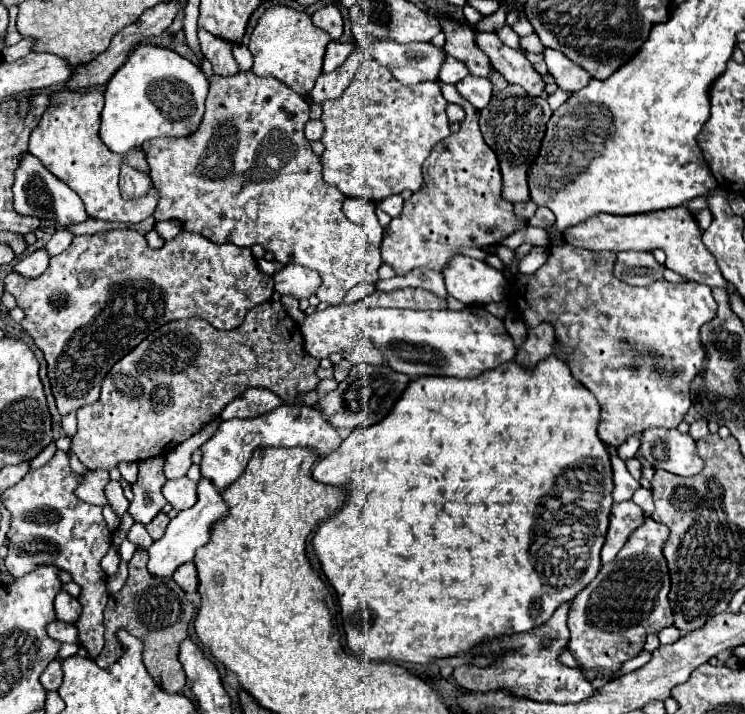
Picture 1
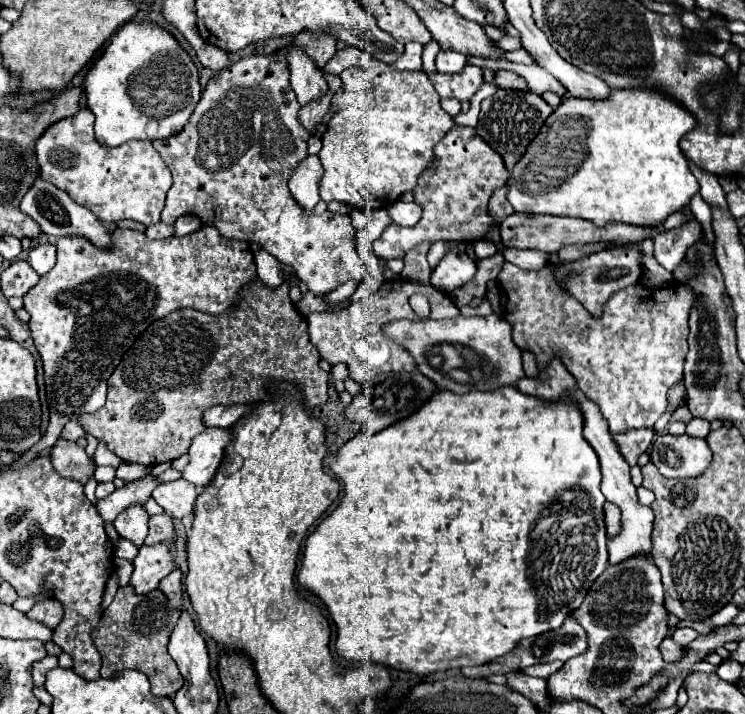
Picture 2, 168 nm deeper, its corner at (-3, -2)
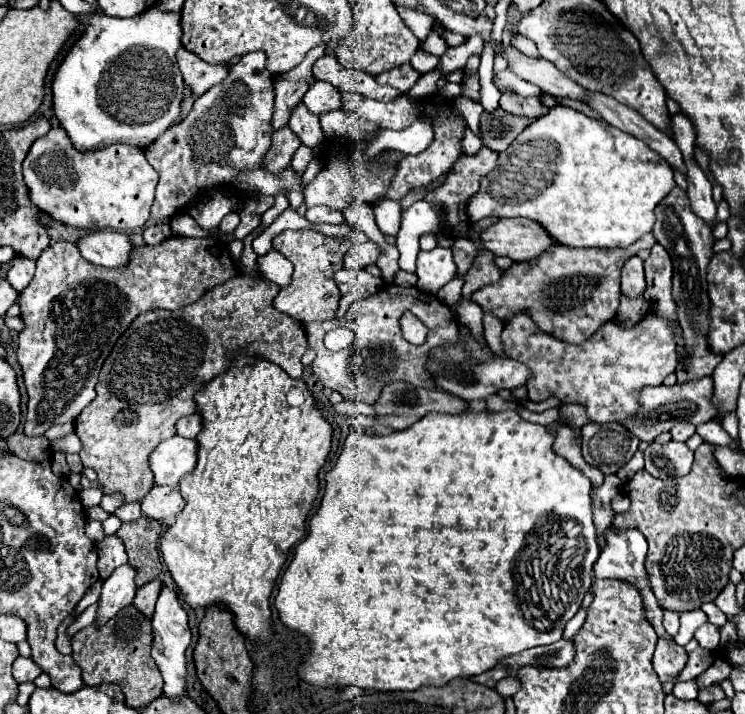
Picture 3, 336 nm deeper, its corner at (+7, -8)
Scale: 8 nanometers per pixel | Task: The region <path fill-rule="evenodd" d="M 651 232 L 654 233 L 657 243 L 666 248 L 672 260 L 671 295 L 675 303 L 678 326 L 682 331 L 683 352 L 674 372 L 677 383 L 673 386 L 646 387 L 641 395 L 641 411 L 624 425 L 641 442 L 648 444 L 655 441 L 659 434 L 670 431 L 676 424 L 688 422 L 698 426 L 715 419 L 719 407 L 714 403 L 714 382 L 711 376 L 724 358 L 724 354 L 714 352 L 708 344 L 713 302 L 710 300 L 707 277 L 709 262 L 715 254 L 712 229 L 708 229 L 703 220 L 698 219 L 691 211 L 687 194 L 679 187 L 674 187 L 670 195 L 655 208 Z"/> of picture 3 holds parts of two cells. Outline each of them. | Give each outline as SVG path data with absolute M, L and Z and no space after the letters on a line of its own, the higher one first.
M679 187L671 189L670 195L662 200L654 213L654 237L669 252L673 264L671 295L675 303L675 315L682 331L683 352L676 367L677 383L690 383L696 379L712 376L714 369L722 363L724 354L714 352L708 344L709 322L713 302L710 300L708 287L708 267L714 256L714 238L712 229L708 229L703 220L691 211L687 194Z
M711 376L685 384L676 383L673 386L646 387L641 395L641 411L638 411L637 417L630 419L624 426L641 442L650 444L655 441L659 434L670 431L676 424L688 422L698 426L703 422L715 419L719 413L719 407L714 403L713 397L714 382Z

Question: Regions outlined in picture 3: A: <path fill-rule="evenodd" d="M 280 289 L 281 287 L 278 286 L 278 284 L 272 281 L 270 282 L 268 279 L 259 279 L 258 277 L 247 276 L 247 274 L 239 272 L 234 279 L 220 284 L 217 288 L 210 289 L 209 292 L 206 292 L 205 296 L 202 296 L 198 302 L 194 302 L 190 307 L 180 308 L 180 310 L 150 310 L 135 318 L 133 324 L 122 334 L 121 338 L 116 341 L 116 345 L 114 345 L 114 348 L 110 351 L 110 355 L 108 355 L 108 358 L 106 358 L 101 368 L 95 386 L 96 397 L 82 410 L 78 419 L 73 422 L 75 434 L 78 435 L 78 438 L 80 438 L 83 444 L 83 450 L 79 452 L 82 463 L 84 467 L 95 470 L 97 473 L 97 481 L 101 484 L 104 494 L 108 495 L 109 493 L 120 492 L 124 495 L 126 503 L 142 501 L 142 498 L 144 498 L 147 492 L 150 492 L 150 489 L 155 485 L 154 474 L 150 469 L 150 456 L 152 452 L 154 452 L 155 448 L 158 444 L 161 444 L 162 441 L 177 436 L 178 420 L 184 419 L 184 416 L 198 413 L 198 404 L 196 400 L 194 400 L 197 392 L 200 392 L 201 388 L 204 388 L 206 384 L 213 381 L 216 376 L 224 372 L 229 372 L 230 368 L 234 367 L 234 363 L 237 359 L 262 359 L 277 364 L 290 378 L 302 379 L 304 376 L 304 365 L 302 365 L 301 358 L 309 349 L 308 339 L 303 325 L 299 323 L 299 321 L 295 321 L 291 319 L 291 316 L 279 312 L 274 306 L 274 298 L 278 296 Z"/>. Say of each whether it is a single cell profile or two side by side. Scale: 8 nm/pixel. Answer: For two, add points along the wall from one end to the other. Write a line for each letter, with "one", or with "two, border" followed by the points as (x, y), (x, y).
A: one

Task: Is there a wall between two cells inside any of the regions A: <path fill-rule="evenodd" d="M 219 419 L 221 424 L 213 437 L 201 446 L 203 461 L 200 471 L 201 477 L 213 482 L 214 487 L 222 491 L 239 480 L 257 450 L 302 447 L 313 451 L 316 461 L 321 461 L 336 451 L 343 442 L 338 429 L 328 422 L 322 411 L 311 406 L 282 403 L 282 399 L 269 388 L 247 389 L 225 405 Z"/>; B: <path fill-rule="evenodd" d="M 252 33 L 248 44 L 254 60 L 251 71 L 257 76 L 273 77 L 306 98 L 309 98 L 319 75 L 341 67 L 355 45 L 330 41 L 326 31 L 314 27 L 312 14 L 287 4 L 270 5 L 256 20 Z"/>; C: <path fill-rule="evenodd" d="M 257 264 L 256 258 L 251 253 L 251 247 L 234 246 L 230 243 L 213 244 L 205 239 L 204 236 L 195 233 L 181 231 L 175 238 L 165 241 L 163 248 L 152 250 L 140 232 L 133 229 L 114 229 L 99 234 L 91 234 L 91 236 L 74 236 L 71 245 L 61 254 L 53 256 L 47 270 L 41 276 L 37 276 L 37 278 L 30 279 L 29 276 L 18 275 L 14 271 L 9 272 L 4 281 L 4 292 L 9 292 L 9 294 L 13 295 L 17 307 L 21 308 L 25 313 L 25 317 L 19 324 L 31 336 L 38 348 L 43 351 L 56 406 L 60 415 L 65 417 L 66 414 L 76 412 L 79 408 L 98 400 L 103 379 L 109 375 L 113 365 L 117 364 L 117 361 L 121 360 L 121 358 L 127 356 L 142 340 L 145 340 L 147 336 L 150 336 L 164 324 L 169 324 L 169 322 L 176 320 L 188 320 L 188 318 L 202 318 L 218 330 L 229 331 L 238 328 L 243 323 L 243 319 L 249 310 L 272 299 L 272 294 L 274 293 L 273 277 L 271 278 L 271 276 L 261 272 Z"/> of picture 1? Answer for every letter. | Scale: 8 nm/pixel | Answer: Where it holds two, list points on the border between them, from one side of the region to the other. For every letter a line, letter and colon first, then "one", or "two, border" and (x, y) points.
A: two, border (282, 403), (272, 410), (256, 415), (253, 418), (235, 417), (221, 421)
B: two, border (330, 41), (325, 48), (322, 72)
C: one

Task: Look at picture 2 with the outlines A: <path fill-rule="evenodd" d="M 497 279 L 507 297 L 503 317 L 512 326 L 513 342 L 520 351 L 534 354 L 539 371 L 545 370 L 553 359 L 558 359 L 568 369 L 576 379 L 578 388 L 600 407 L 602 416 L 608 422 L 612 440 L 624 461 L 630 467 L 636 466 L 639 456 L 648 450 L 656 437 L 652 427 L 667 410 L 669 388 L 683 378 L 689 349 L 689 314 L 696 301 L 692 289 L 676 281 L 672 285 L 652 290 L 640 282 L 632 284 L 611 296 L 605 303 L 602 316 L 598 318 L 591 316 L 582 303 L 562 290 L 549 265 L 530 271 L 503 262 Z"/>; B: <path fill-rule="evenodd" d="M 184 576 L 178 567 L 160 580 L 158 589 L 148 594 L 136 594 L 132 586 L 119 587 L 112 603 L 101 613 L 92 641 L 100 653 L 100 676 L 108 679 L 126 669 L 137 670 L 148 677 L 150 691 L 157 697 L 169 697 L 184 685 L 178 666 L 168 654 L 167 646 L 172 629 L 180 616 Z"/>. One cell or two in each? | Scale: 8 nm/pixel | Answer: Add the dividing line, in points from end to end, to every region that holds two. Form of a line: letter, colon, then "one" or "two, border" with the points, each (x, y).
A: two, border (651, 427), (630, 428), (621, 433), (611, 434)
B: two, border (158, 588), (171, 605), (179, 608)

